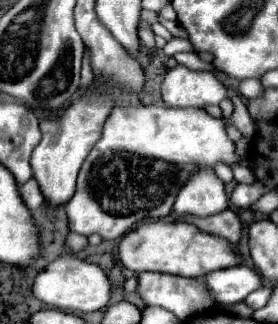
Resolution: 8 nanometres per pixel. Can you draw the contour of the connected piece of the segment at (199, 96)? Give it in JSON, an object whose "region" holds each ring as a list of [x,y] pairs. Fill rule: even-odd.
{"region":[[[178,64],[162,82],[162,100],[170,108],[218,106],[224,98],[228,98],[226,88],[212,72],[194,72]]]}

